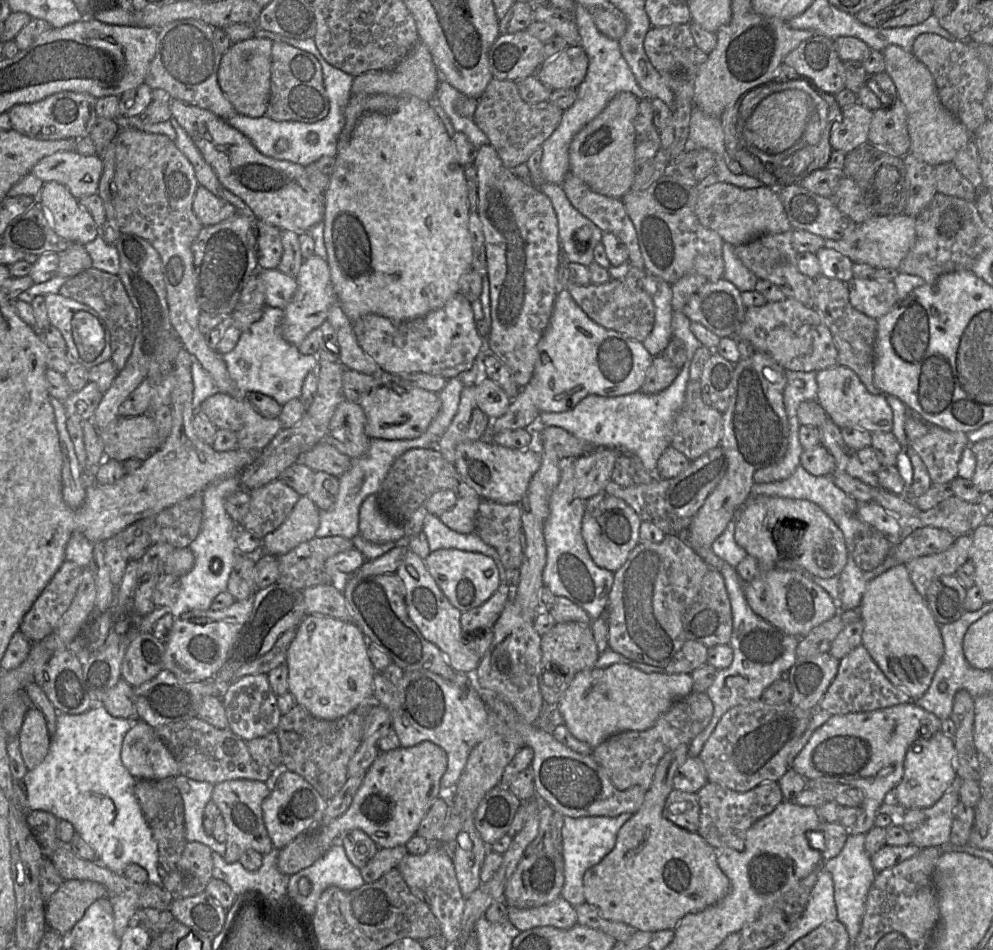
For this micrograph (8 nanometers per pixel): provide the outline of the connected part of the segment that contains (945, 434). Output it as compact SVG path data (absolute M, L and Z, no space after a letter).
M930 426L924 436L909 442L927 467L933 485L951 483L958 477L958 464L964 450L970 446L968 434Z

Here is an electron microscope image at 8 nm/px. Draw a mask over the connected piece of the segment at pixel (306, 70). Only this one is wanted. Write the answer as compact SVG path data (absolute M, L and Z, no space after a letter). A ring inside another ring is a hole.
M274 42L270 98L265 116L275 121L314 123L324 119L329 110L330 102L324 86L322 67L317 57L285 42Z

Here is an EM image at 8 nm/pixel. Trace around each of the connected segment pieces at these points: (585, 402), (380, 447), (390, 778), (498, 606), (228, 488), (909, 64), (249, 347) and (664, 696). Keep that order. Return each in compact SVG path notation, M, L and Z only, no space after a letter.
M673 312L672 334L682 341L686 362L668 388L656 394L637 391L613 397L589 395L570 410L540 412L540 425L561 427L596 448L628 449L642 461L644 470L656 475L657 462L664 450L670 447L674 422L684 404L691 360L697 349L702 347L690 330L691 323L683 312Z
M440 408L438 415L432 421L430 426L427 428L426 432L421 436L414 439L396 439L387 440L381 438L371 438L369 443L368 451L361 457L352 459L351 467L346 471L341 477L339 477L339 492L335 505L327 510L320 511L320 524L319 528L315 533L315 537L329 537L329 536L342 536L348 539L352 539L359 535L359 512L363 501L372 494L377 494L389 469L391 468L393 462L401 456L403 453L412 448L429 448L437 445L439 439L443 436L449 425L451 424L454 417L449 417L444 419L444 408Z
M423 741L412 747L398 747L380 752L365 774L362 785L355 794L347 811L326 826L311 827L279 850L277 867L282 874L291 876L308 868L332 846L342 845L342 840L352 830L360 829L382 848L405 845L413 836L433 802L441 796L440 781L447 769L447 753L431 741Z
M502 583L482 605L462 612L460 623L464 634L478 629L492 629L511 597L512 587L508 583Z
M235 475L212 483L202 492L204 508L201 529L197 537L188 546L195 558L194 566L189 572L180 577L180 591L174 602L167 606L155 607L151 613L143 616L140 622L139 632L152 632L155 622L167 613L172 614L176 618L193 610L207 610L210 608L214 598L221 592L227 590L230 573L240 554L236 548L236 536L241 526L237 525L228 514L225 501L229 495L240 489L243 489L243 487L238 475Z
M889 45L882 53L885 62L884 71L895 84L897 98L906 110L910 138L909 153L934 168L952 162L956 154L973 139L973 135L942 105L931 72L912 52L897 45Z
M265 306L260 320L243 330L233 350L222 355L230 377L242 394L259 392L275 399L281 406L294 398L300 398L304 379L319 363L317 355L304 355L297 346L286 341L280 333L284 310Z
M613 664L578 672L556 706L569 732L593 749L615 734L652 727L676 701L689 695L692 687L688 673L645 673L626 664Z

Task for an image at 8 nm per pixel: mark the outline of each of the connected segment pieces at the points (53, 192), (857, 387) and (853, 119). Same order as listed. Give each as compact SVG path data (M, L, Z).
M58 182L44 183L36 204L48 214L55 233L71 243L86 245L100 235L92 215Z
M839 364L817 372L817 401L827 416L840 428L860 428L870 433L891 432L893 411L884 395L871 394L858 375Z
M860 103L843 108L830 133L833 150L844 154L868 142L868 132L873 111Z

